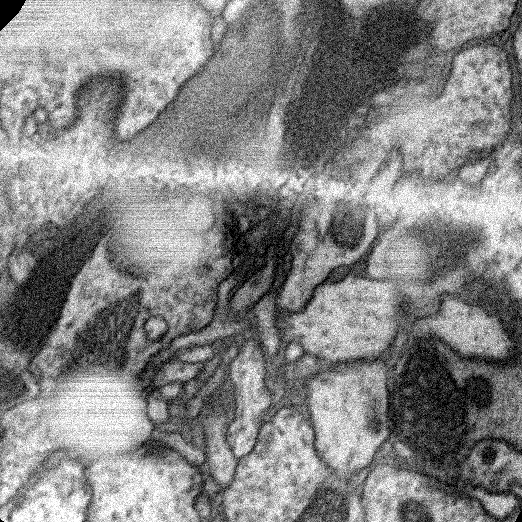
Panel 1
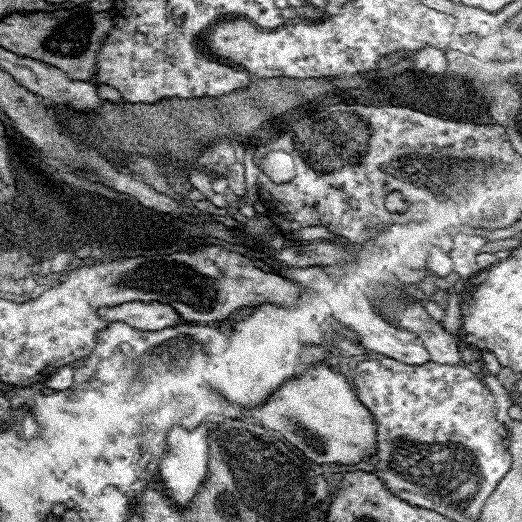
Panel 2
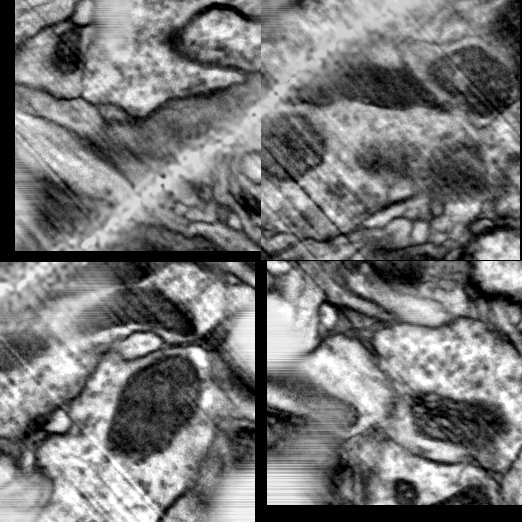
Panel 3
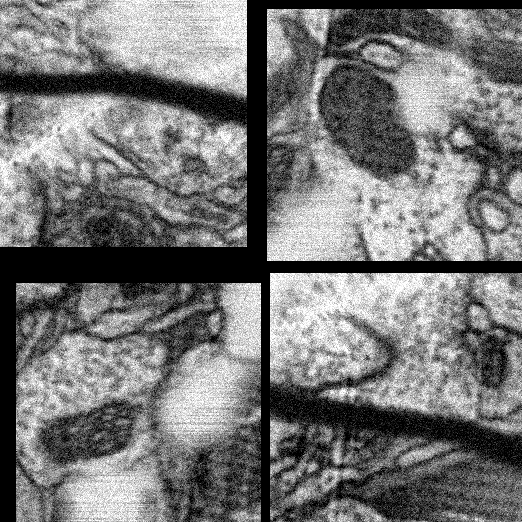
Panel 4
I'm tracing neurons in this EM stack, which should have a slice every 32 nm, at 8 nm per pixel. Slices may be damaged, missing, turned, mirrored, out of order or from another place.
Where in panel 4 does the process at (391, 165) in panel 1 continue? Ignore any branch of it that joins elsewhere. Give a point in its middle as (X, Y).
(380, 54)

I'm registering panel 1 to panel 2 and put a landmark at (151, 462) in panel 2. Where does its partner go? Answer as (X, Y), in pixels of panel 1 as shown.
(490, 304)

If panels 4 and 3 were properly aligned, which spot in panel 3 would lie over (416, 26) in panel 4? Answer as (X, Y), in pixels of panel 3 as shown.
(106, 317)

